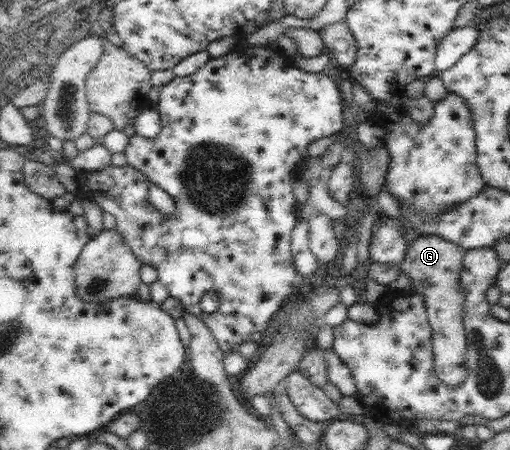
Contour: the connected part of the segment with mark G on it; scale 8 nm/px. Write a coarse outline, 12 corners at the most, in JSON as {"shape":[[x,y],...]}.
{"shape":[[419,235],[401,271],[425,298],[435,373],[463,384],[466,250]]}

